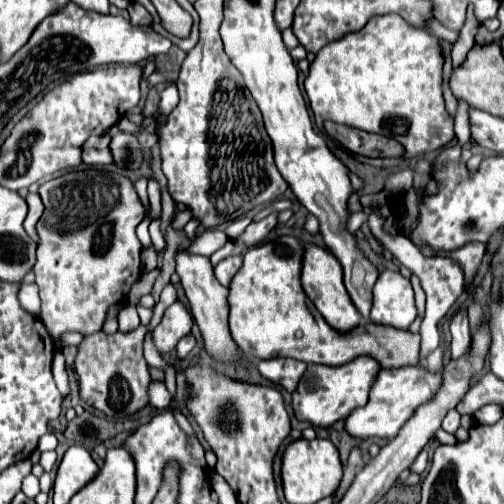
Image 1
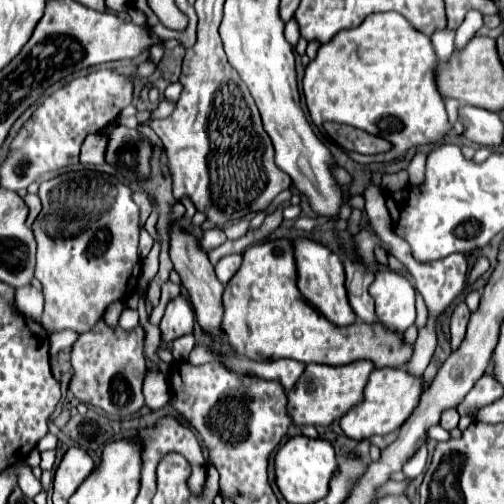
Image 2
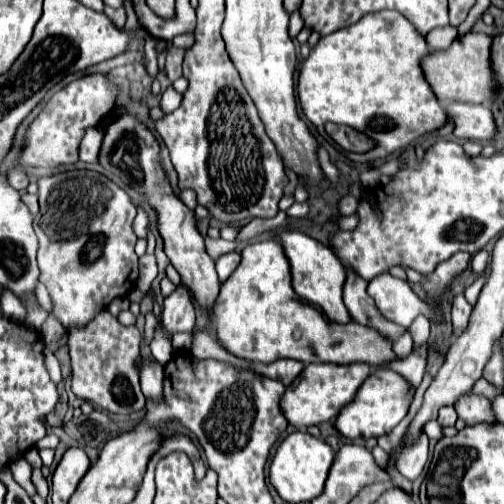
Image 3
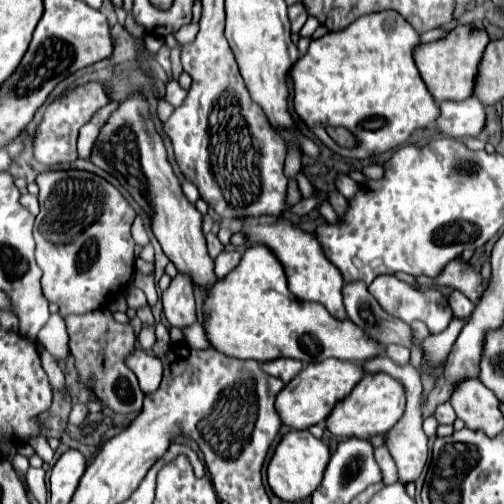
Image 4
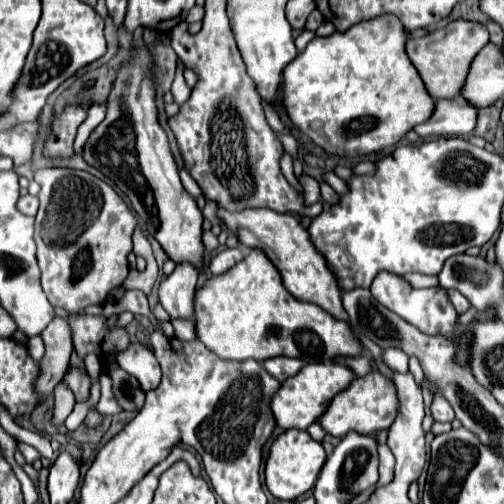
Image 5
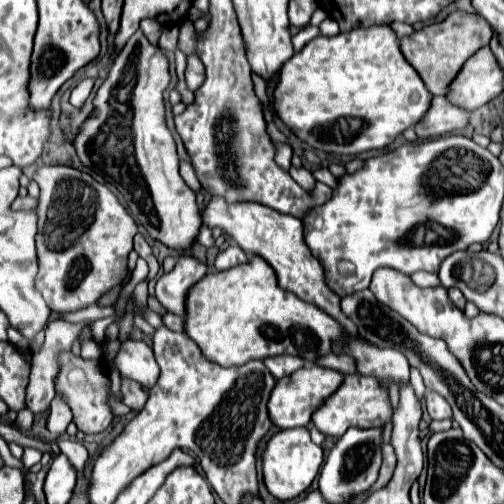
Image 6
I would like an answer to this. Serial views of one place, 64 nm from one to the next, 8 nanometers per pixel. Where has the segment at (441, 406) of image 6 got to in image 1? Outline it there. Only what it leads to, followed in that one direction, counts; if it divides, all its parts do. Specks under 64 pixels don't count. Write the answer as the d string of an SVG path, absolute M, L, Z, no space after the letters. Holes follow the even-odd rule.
M450 410L450 412L444 416L444 420L442 420L442 428L444 428L446 432L454 434L454 432L458 430L458 426L460 426L460 414L458 414L456 410Z

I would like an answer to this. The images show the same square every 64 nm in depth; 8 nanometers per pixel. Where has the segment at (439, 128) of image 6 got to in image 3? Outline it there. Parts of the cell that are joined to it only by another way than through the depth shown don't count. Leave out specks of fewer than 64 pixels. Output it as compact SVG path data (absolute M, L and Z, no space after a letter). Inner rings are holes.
M452 102L446 106L446 118L454 124L452 134L460 140L492 140L496 132L494 116L486 104Z

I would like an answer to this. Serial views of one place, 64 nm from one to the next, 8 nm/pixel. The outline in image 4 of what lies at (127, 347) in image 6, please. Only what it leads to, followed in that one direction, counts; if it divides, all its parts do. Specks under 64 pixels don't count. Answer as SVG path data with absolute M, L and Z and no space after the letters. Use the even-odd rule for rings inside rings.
M136 346L128 354L126 364L138 376L138 382L142 384L144 394L154 392L160 386L160 380L162 380L162 362L160 362L160 358L150 356L140 346Z

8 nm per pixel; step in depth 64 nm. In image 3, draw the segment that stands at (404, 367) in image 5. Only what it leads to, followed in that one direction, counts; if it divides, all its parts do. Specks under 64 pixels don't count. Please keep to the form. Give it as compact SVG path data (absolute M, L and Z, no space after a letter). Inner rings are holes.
M406 332L398 342L394 342L392 350L394 350L394 354L398 358L406 358L412 352L412 336L410 336L410 332Z

